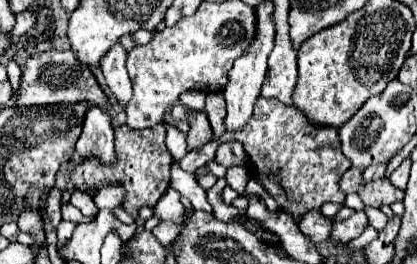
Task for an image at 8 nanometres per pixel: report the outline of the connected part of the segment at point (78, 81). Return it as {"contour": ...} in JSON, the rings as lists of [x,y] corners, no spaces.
{"contour":[[[72,50],[40,52],[26,60],[26,66],[20,78],[20,88],[16,90],[18,106],[44,106],[44,104],[58,104],[58,102],[82,102],[82,100],[94,102],[98,108],[108,108],[106,96],[100,90],[98,82],[94,80],[90,68],[82,66],[74,58]]]}

